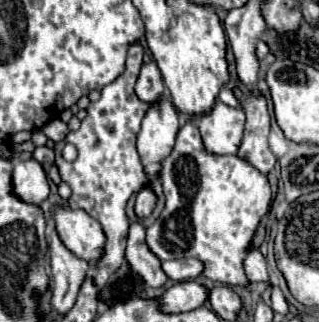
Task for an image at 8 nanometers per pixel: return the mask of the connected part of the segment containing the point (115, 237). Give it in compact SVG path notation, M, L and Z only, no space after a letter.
M132 44L128 50L126 70L108 86L102 88L102 96L98 102L92 102L88 106L88 116L82 120L80 128L76 132L70 132L62 144L70 142L78 150L78 158L74 162L64 162L62 158L62 146L54 146L56 152L56 166L62 176L62 182L66 182L72 188L72 198L68 200L70 208L80 208L88 212L94 220L102 224L104 236L106 236L106 248L102 254L102 260L94 264L96 274L92 278L94 286L102 288L108 284L110 276L122 266L124 252L126 252L126 236L128 236L128 218L126 218L126 202L128 198L148 186L146 170L142 168L142 160L136 150L136 136L140 132L140 122L144 114L148 112L146 102L140 102L134 94L134 84L138 80L138 72L142 68L142 46Z

